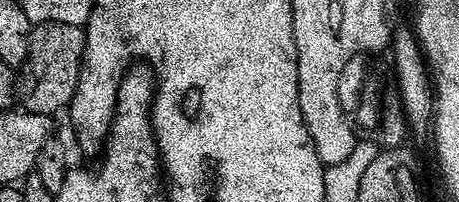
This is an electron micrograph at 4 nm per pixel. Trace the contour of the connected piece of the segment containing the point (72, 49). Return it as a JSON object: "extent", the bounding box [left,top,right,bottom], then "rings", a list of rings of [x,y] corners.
{"extent":[17,21,86,116],"rings":[[[49,21],[34,24],[27,62],[17,75],[17,99],[22,110],[54,116],[62,107],[63,110],[70,108],[81,77],[86,36],[86,30],[77,23]]]}

